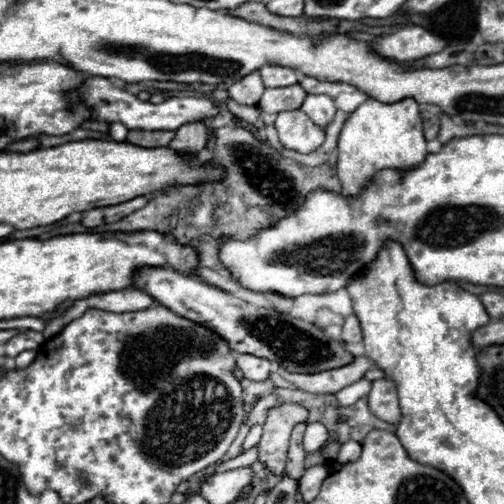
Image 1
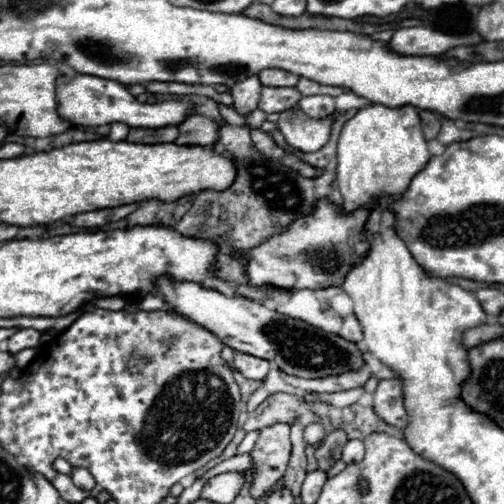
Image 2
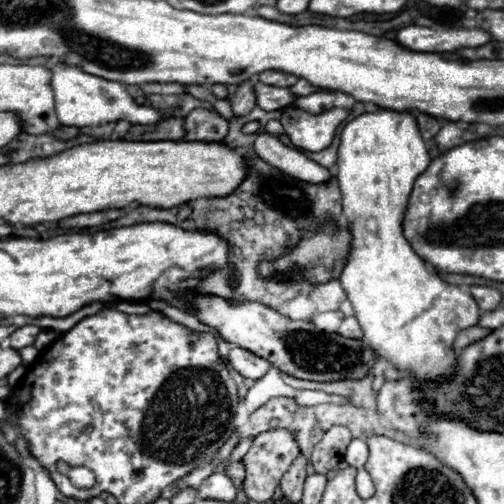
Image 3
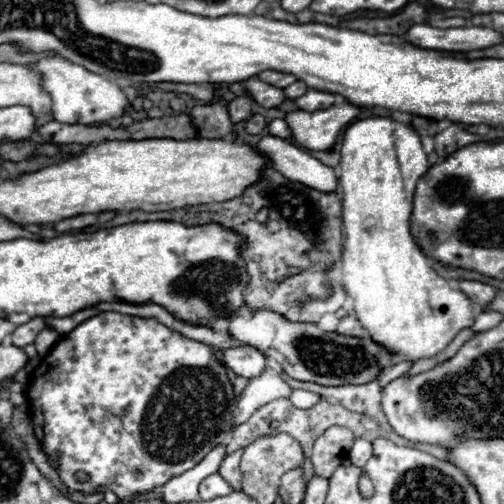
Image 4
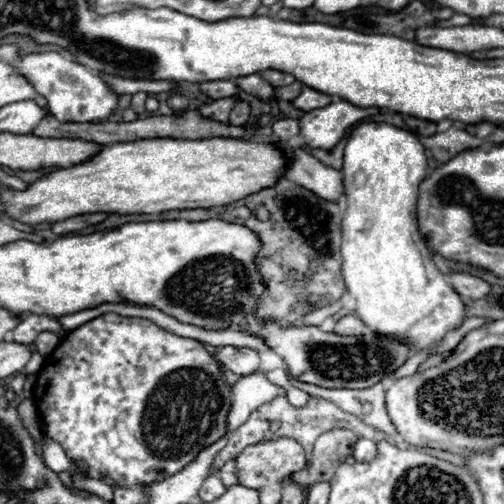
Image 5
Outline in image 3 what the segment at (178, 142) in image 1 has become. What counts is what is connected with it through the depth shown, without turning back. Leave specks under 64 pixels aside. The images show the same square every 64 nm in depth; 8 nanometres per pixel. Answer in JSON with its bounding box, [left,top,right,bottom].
[184,108,228,142]

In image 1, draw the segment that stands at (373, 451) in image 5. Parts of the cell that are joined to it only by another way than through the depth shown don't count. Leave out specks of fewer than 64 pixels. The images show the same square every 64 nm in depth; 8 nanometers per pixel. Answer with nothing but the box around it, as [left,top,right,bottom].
[336,440,362,464]

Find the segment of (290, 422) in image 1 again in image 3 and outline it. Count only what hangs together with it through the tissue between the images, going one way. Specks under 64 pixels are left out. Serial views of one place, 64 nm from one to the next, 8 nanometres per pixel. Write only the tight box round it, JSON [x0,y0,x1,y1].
[242,428,300,502]

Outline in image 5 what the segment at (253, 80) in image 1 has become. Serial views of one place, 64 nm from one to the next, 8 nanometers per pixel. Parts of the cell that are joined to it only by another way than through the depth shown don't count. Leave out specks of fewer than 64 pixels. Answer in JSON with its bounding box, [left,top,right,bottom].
[230,100,250,126]

